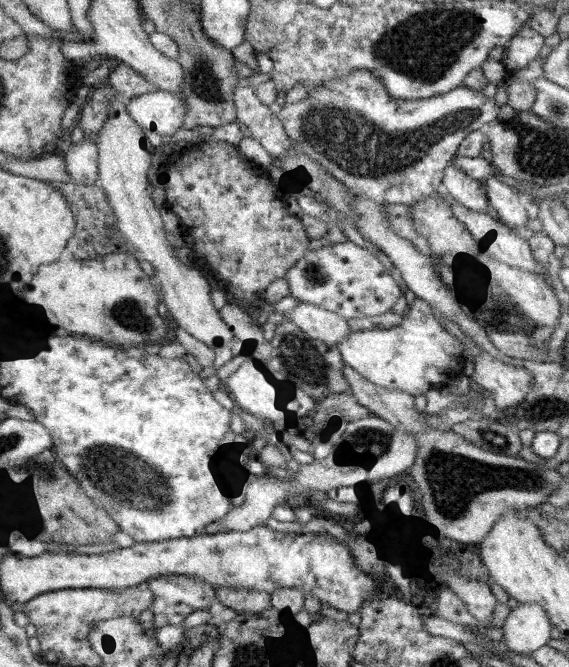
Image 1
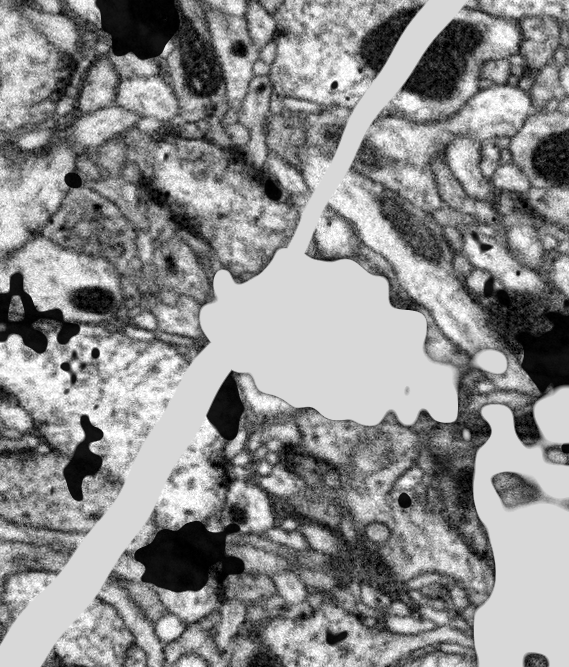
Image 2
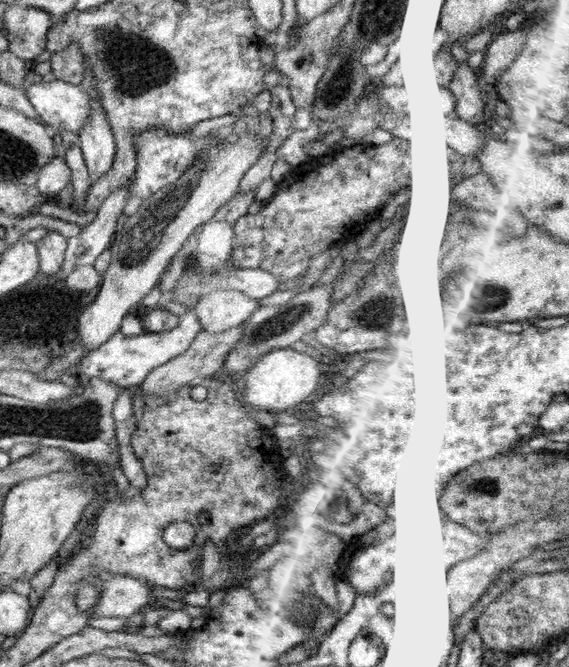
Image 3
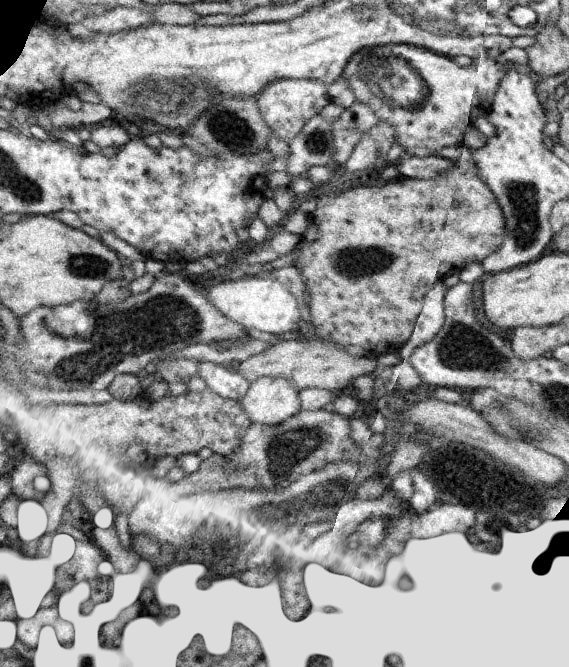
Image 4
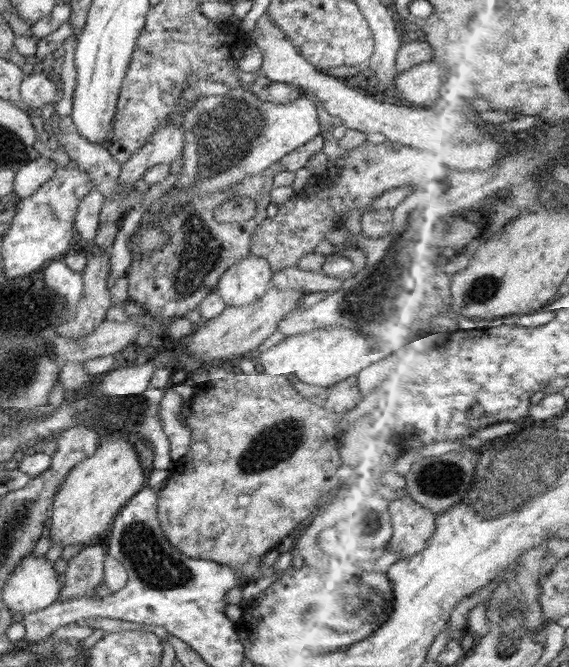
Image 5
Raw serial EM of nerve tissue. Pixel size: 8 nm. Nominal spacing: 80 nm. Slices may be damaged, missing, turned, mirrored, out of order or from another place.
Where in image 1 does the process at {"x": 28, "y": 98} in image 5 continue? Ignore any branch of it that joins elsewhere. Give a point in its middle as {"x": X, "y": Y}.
{"x": 394, "y": 151}

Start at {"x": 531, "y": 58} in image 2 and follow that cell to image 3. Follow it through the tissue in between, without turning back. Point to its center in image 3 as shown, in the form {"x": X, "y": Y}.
{"x": 27, "y": 27}

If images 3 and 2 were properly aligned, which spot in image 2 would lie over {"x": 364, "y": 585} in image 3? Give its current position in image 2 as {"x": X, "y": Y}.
{"x": 195, "y": 601}

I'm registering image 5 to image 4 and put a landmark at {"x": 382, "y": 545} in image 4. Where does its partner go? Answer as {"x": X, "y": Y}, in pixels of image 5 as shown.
{"x": 64, "y": 207}

